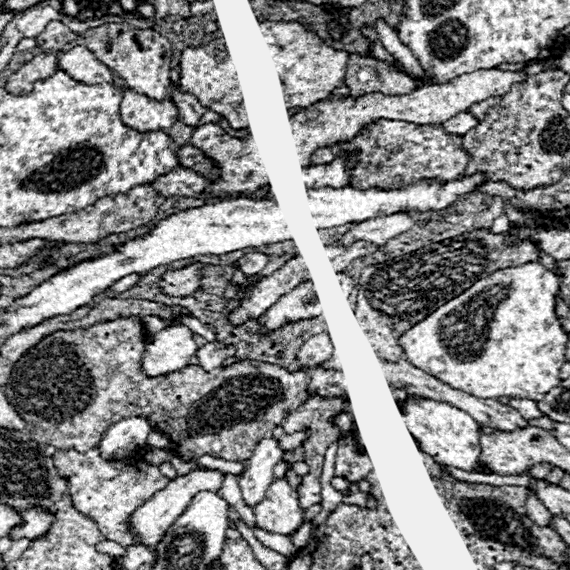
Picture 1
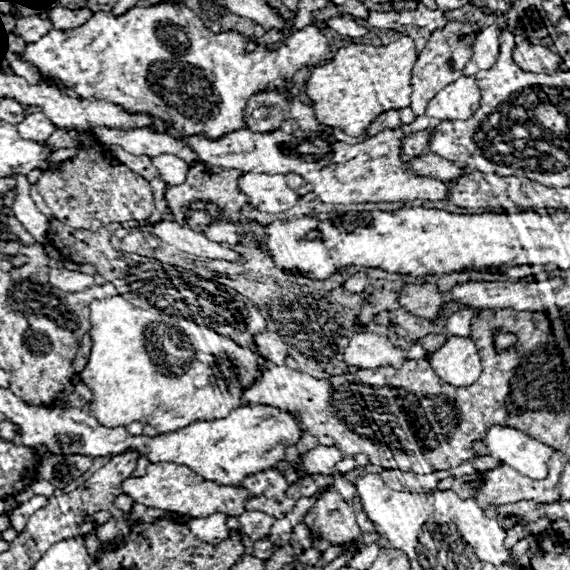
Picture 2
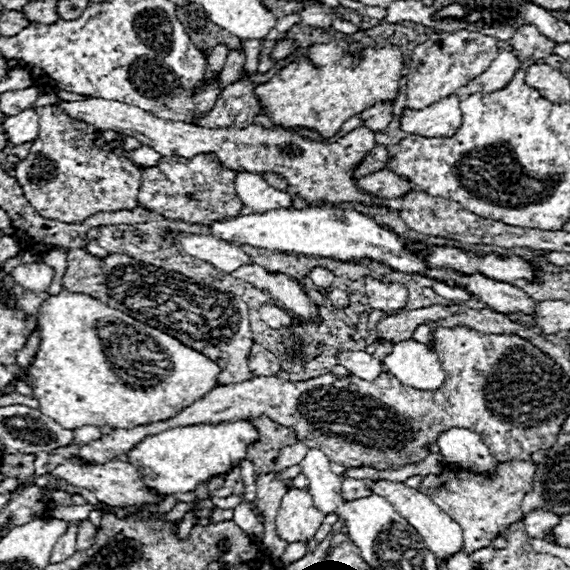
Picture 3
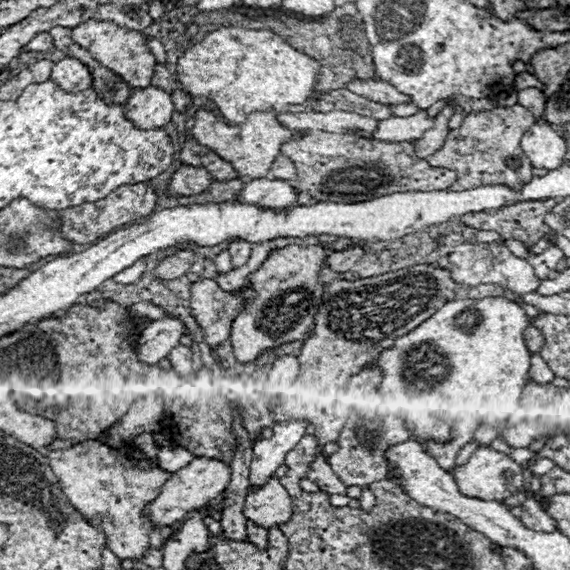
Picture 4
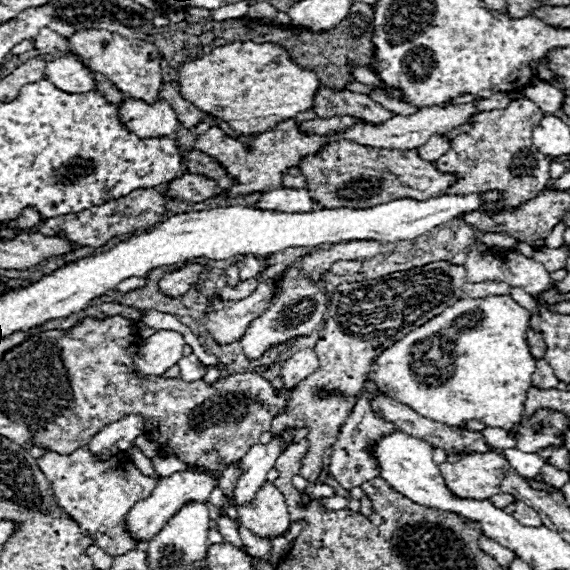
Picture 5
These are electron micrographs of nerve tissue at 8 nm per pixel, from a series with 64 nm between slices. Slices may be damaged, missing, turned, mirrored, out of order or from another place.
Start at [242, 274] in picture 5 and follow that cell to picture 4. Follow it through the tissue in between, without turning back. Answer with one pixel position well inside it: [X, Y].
[241, 252]

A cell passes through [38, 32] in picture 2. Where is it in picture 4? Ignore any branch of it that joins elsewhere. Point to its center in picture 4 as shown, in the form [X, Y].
[505, 7]

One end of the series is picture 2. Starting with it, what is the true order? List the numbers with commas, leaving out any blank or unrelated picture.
2, 3, 1, 5, 4

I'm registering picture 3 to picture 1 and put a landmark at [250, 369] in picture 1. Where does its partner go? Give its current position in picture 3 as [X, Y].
[332, 383]

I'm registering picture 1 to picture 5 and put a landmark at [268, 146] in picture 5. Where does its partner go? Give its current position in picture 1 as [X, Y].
[300, 123]

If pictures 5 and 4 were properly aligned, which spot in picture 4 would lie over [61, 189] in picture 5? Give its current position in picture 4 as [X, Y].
[53, 186]

